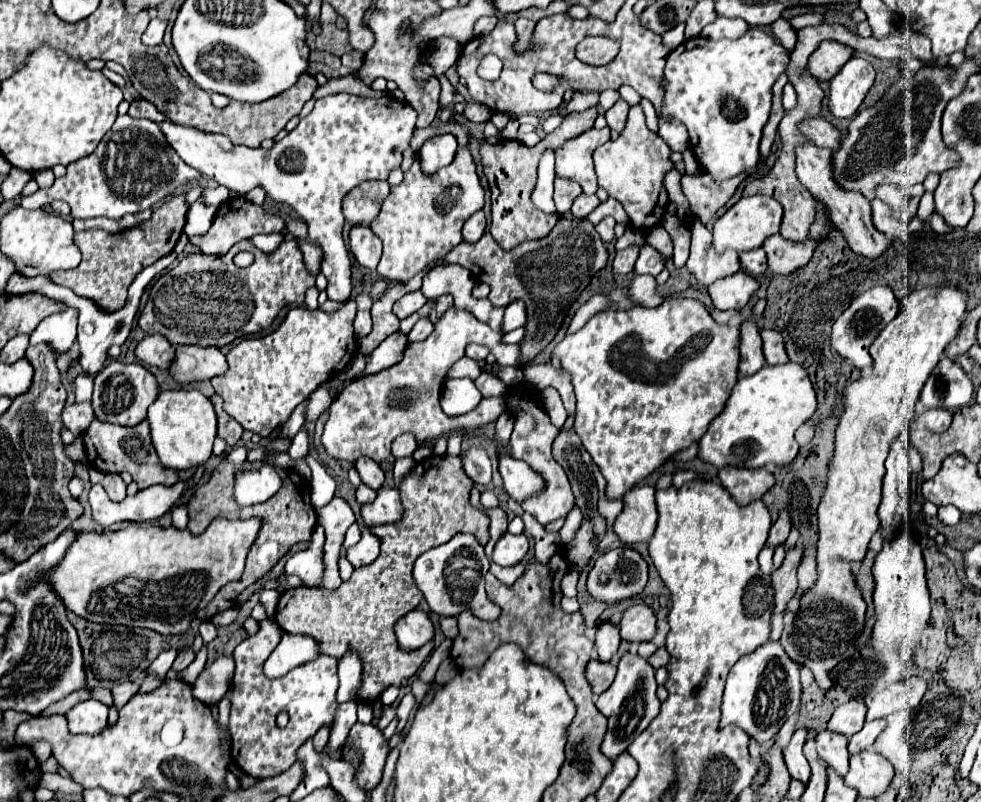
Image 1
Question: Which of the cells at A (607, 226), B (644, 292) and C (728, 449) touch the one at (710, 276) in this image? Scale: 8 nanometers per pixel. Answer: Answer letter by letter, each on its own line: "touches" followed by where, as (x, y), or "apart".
A: apart
B: apart
C: apart

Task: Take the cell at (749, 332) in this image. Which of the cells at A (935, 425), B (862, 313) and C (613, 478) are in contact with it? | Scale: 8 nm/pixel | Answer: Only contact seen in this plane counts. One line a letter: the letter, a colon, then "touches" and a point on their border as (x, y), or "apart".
A: apart
B: apart
C: touches (739, 350)

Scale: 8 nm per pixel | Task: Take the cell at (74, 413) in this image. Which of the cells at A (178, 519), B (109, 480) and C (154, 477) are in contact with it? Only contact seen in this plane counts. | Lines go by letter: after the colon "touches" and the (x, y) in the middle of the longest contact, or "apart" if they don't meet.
A: apart
B: apart
C: touches (86, 427)

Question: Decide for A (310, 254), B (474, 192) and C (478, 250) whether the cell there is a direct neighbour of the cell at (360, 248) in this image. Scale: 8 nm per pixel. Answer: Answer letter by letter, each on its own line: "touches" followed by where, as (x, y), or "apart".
A: apart
B: touches (381, 243)
C: apart

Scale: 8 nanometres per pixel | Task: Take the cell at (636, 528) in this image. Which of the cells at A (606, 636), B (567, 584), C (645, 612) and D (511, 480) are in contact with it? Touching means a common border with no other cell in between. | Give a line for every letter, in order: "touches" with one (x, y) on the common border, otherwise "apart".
A: apart
B: apart
C: apart
D: apart

